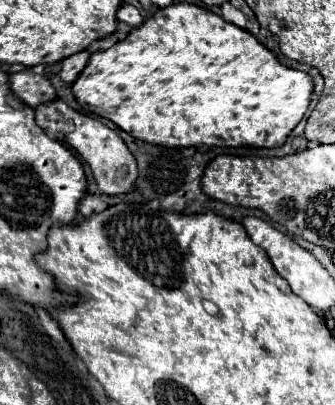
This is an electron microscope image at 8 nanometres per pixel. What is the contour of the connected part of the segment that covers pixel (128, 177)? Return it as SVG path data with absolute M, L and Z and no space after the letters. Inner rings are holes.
M55 100L49 104L41 104L35 110L35 122L37 122L37 126L41 126L45 130L45 134L49 134L49 138L53 138L81 154L81 158L91 166L97 186L103 194L117 196L117 194L127 194L133 190L135 180L139 176L137 162L135 162L133 154L129 152L129 148L125 146L125 142L117 136L117 132L107 128L101 120L79 114L77 110L69 108L65 102Z

